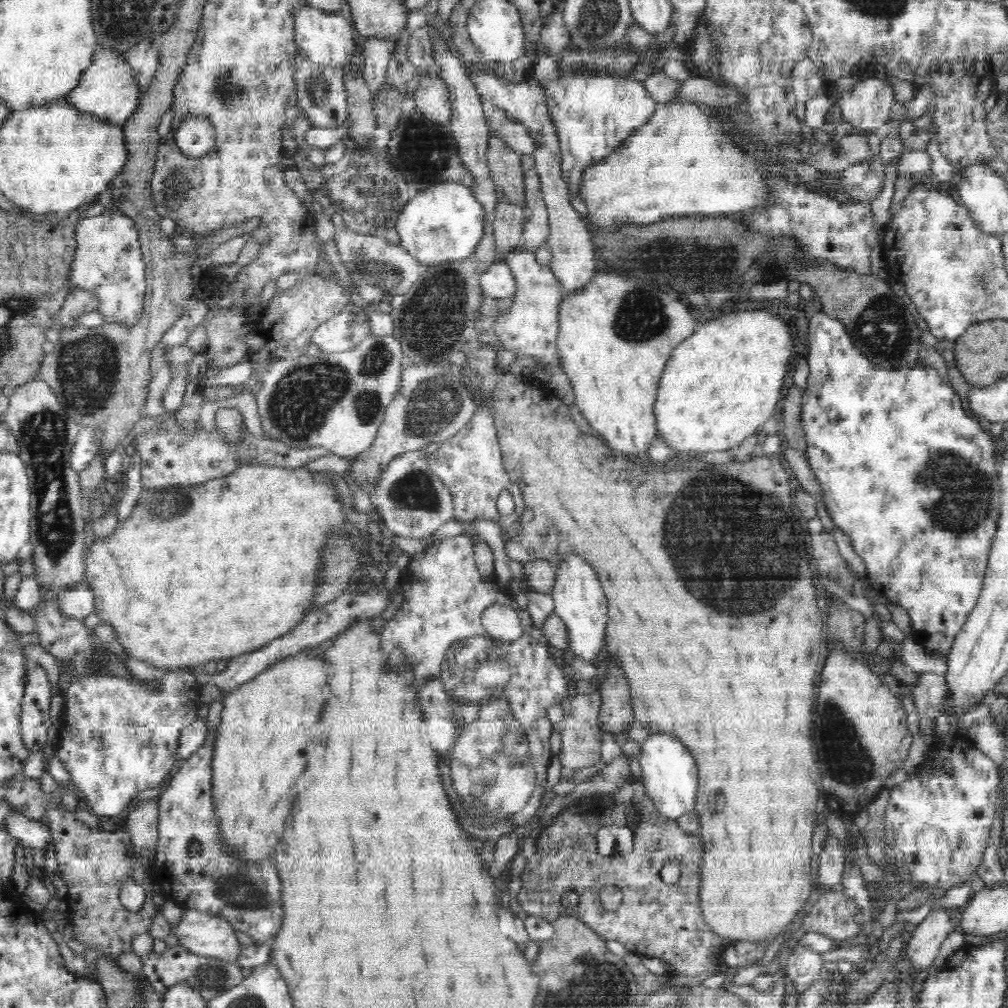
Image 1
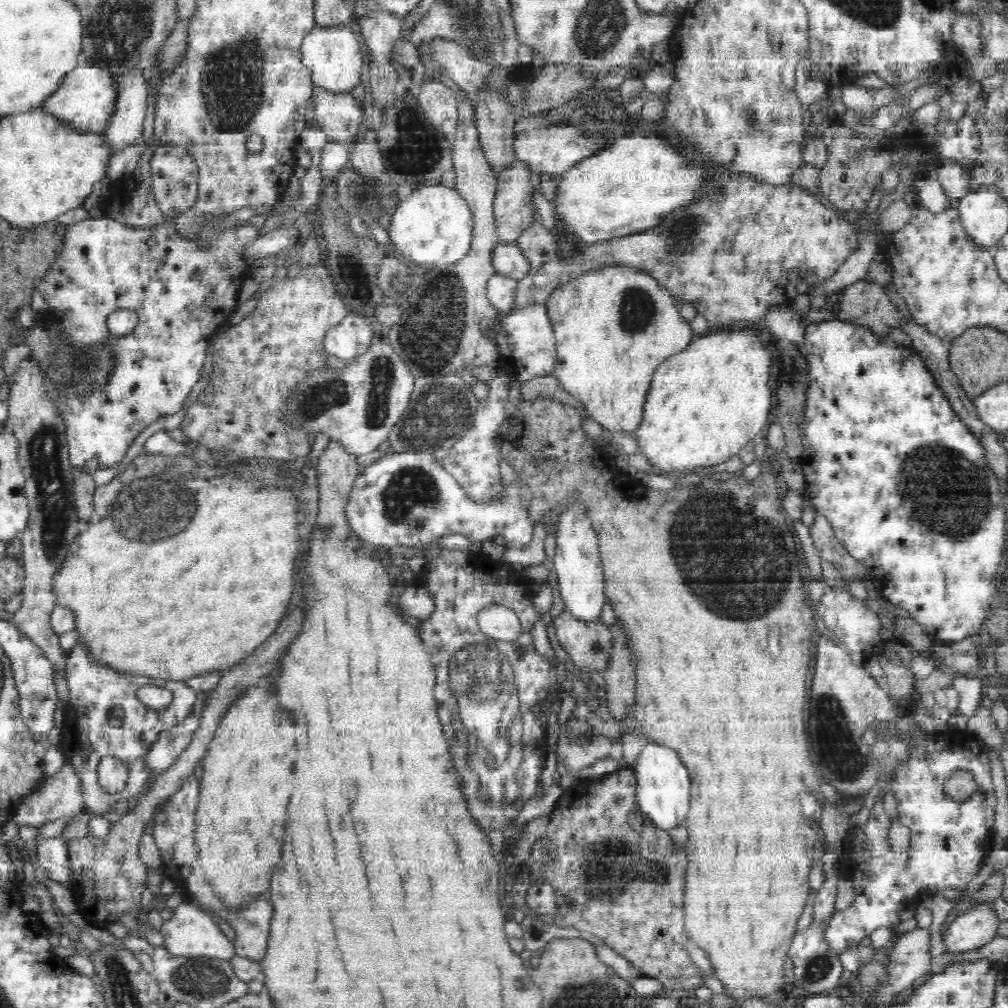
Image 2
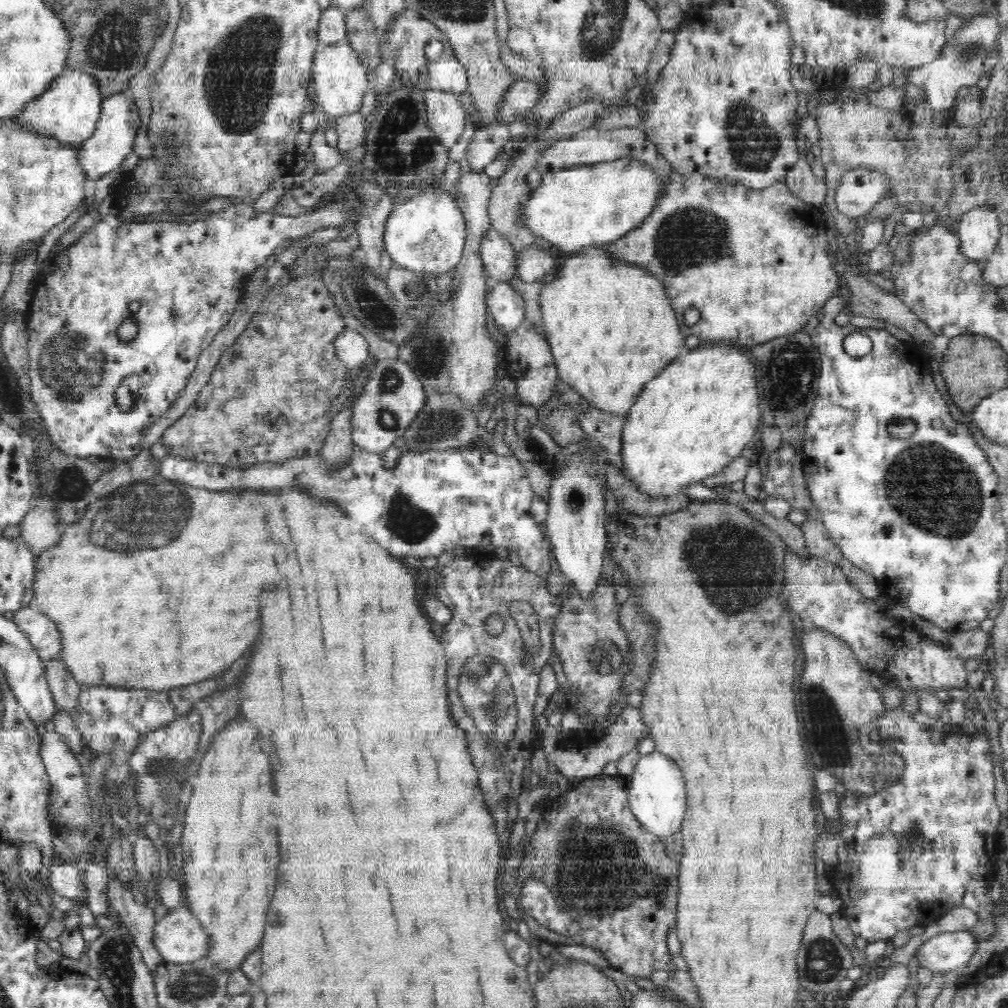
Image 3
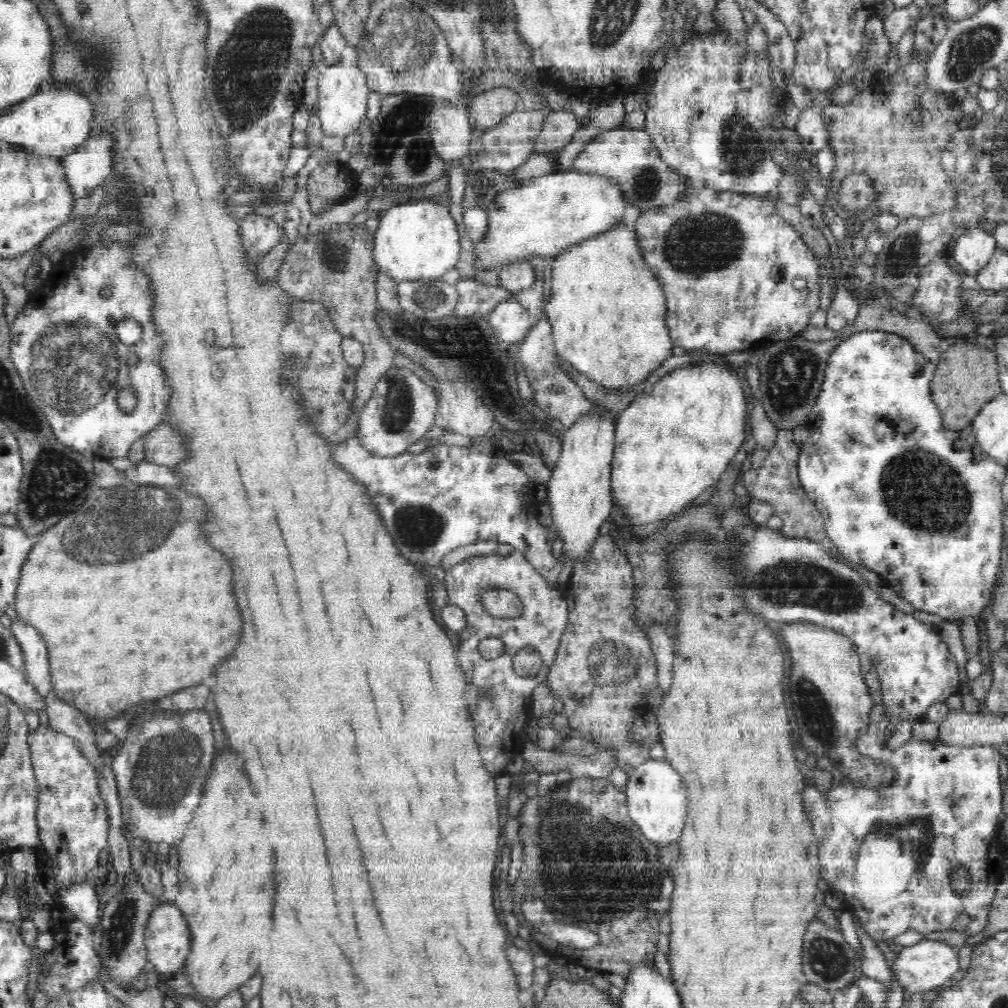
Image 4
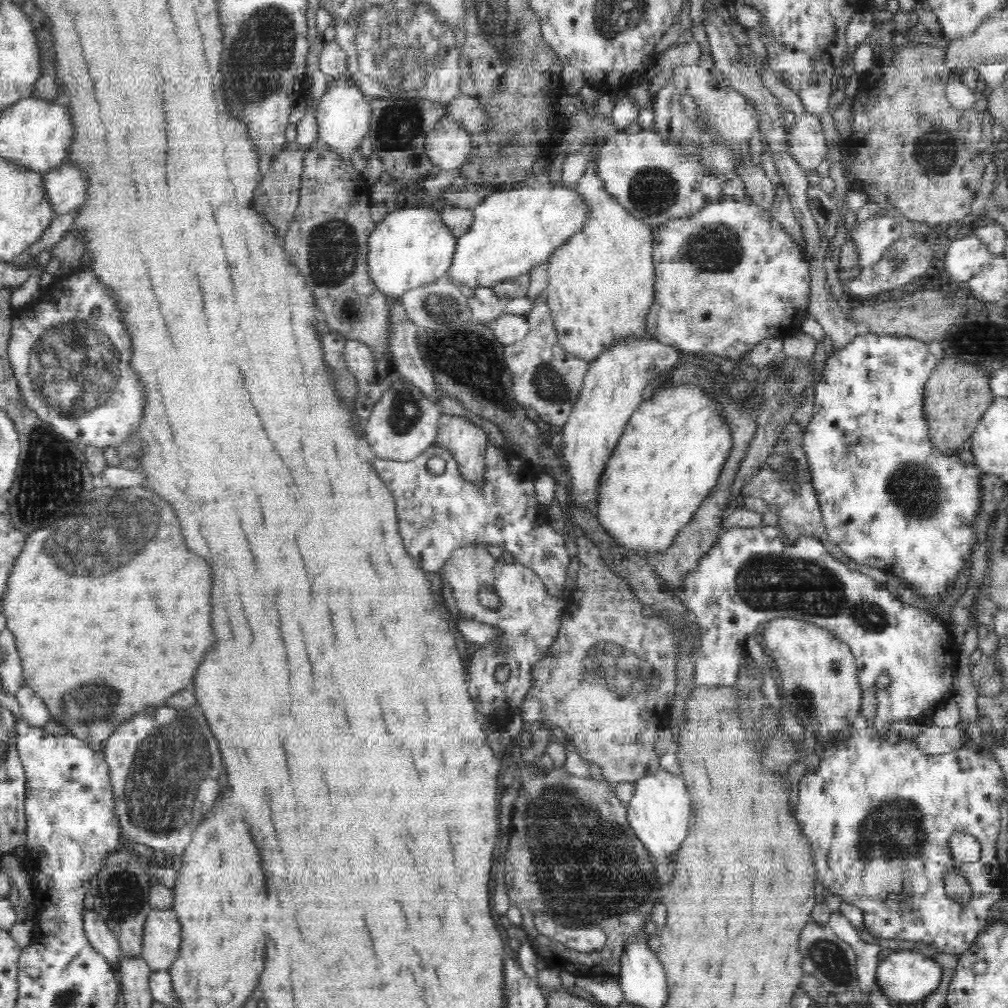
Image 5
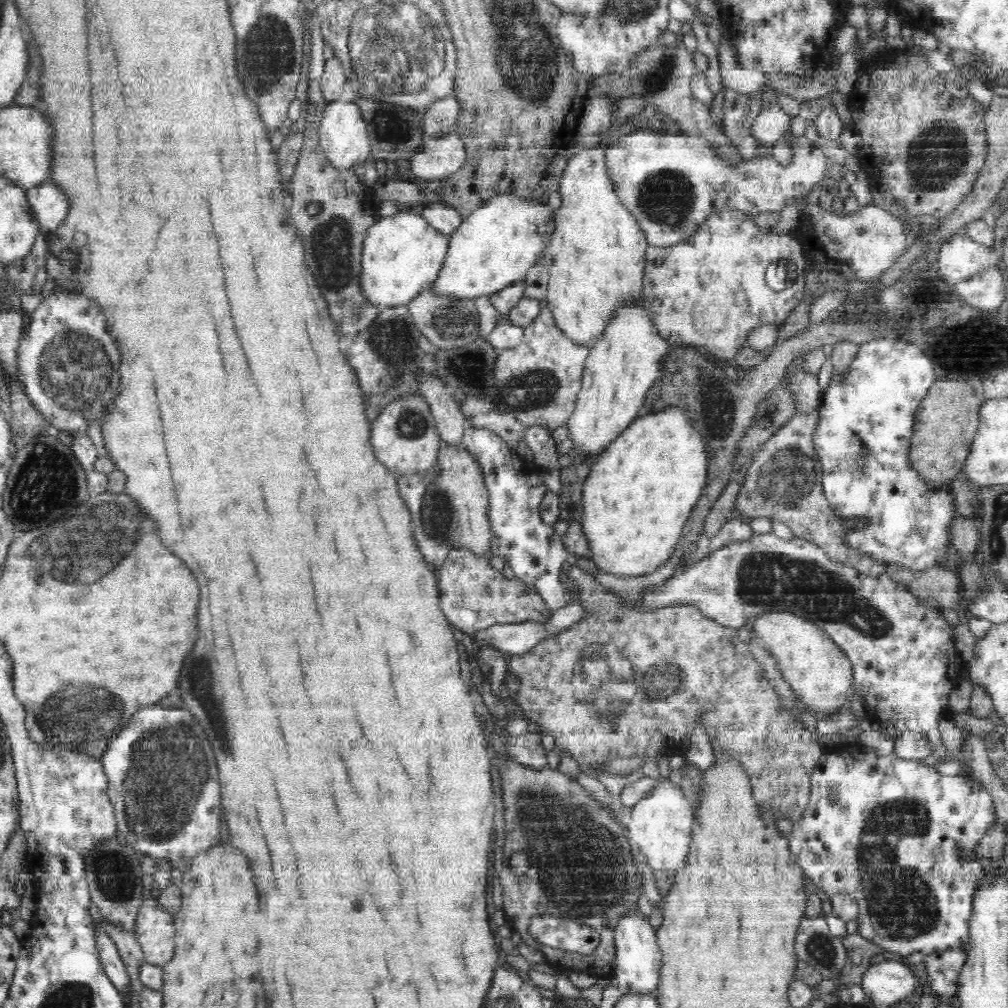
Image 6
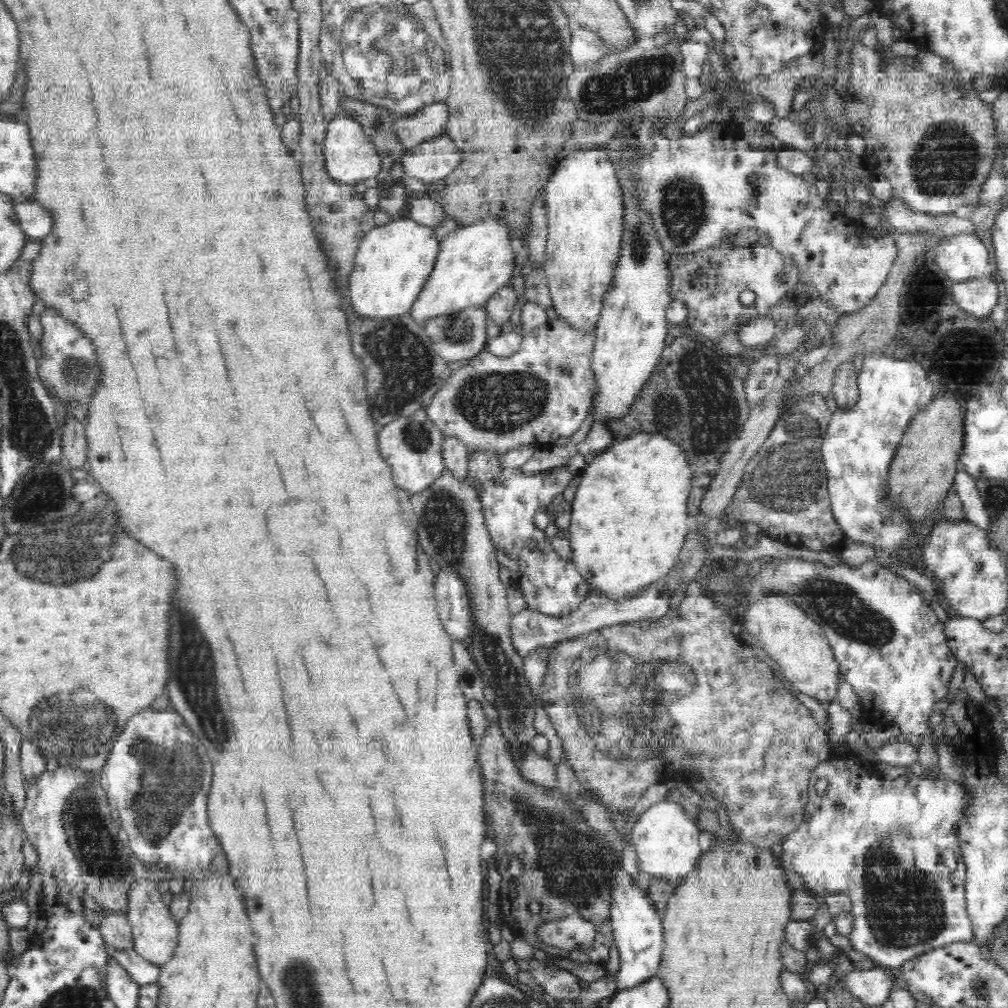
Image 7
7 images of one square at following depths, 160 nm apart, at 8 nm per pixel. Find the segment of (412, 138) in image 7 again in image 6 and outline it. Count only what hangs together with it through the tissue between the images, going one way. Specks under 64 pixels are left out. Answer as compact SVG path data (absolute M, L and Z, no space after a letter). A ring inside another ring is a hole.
M454 96L438 99L428 106L421 120L423 138L432 138L453 132L461 116L461 103Z

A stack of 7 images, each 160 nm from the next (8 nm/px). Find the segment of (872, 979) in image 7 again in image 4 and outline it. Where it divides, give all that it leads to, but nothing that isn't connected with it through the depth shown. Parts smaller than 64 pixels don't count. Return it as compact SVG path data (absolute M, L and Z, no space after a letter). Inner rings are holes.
M922 939L913 946L905 946L898 954L891 966L891 974L899 980L900 986L904 987L906 996L915 993L924 993L940 988L952 974L957 974L958 956L956 950L950 948L944 942L934 942L934 940Z

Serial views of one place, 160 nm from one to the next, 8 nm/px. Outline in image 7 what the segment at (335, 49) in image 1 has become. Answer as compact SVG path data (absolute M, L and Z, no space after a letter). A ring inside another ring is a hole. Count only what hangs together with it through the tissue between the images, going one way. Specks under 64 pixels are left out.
M336 115L327 124L323 144L323 157L327 173L340 184L356 185L368 178L377 177L382 170L380 155L374 143L365 135L365 128L351 115Z

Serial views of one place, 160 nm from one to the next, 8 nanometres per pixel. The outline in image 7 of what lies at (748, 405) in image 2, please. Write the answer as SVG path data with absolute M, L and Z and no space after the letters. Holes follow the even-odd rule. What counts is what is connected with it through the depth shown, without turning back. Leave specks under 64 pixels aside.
M636 432L634 436L627 437L626 439L619 438L615 440L609 447L604 450L604 454L597 453L597 456L592 459L590 464L586 464L584 471L582 471L575 492L574 501L571 502L571 519L570 526L566 533L563 533L570 541L572 549L571 557L569 560L572 564L576 565L577 571L582 575L582 578L589 584L591 591L597 590L608 596L610 600L624 600L630 596L636 596L638 592L642 592L646 586L650 586L652 582L660 580L670 572L672 566L678 562L679 554L683 544L688 537L688 510L687 500L691 489L691 476L692 471L686 457L680 446L676 446L674 442L670 442L664 436L650 436L644 432Z

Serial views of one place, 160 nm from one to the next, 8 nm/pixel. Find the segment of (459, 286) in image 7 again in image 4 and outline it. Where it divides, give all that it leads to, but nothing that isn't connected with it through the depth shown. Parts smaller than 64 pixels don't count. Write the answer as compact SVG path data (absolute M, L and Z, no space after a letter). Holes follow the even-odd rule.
M574 168L525 179L514 189L498 192L494 203L486 209L488 236L480 244L474 244L475 259L482 270L499 270L512 263L524 263L532 256L555 258L578 243L604 235L622 224L628 203L616 180Z

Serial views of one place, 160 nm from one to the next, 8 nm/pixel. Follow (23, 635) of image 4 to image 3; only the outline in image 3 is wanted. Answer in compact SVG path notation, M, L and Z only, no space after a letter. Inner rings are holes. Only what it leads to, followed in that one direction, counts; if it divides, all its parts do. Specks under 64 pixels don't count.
M30 605L14 612L14 624L27 634L40 660L46 665L61 649L61 634L58 627L45 614L36 612Z

